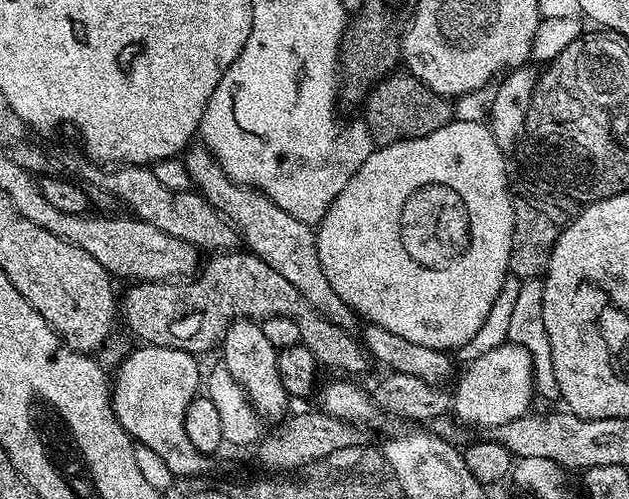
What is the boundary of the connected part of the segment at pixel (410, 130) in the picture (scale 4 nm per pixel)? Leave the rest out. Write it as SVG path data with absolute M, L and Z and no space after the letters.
M392 72L382 78L367 95L362 107L367 133L376 147L388 146L401 140L429 136L445 123L452 121L452 103L442 94L433 92L421 80L406 72Z

